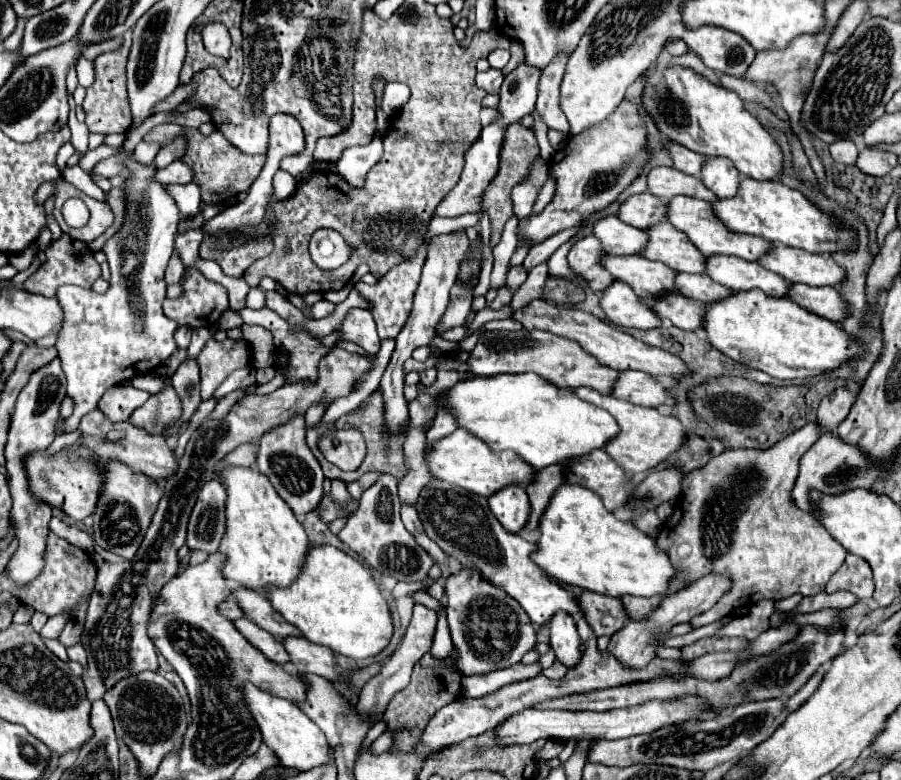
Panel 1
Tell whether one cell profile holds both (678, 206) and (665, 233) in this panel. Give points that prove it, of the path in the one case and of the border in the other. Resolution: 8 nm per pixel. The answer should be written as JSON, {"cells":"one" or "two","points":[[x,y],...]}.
{"cells":"two","points":[[665,220],[671,223],[675,229],[685,233],[689,241],[696,245],[697,249],[706,256]]}

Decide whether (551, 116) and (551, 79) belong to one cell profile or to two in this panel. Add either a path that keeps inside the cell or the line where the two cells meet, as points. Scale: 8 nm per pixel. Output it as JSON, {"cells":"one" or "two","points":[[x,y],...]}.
{"cells":"one","points":[[553,98]]}

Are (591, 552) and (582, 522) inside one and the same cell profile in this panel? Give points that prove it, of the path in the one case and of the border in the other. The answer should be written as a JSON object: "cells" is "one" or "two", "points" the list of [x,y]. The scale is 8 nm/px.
{"cells":"one","points":[[597,539]]}

